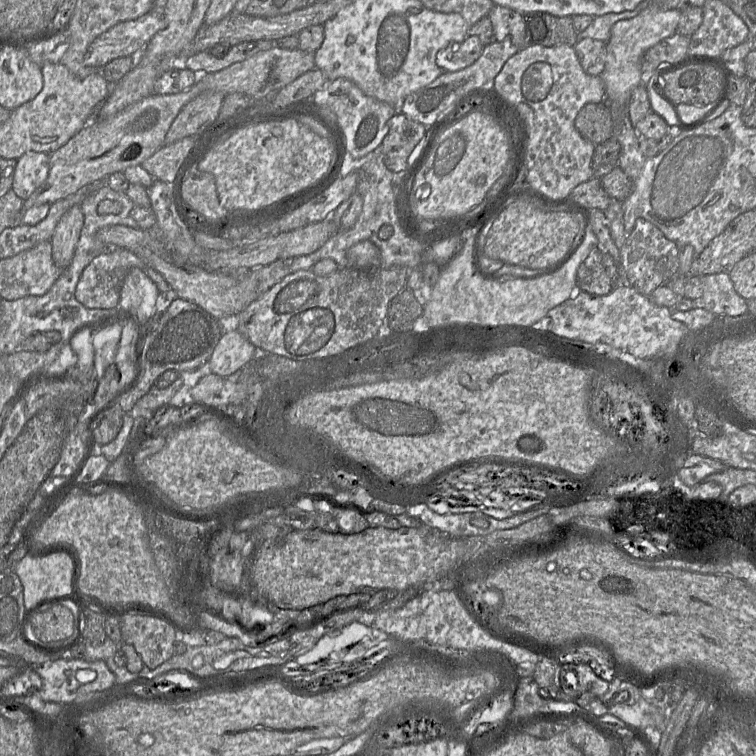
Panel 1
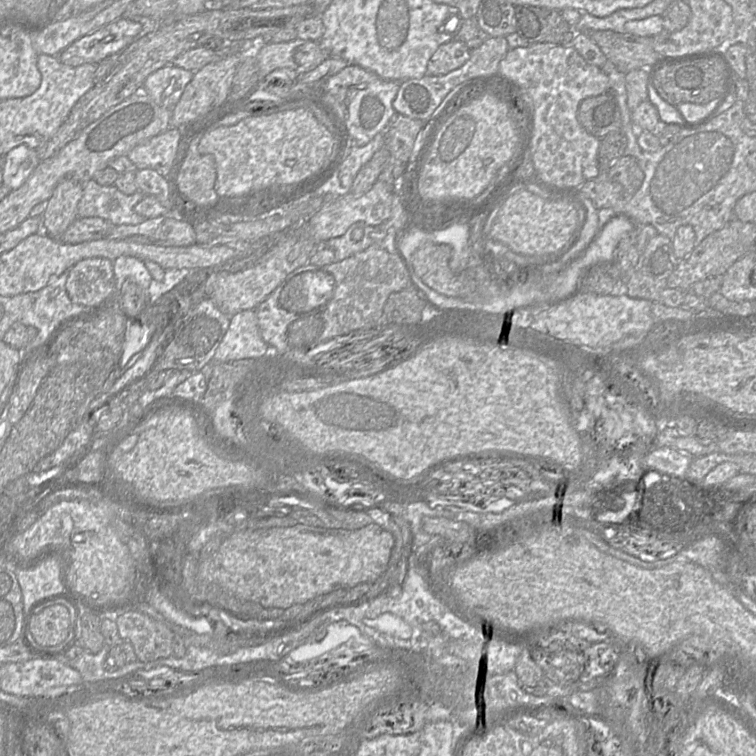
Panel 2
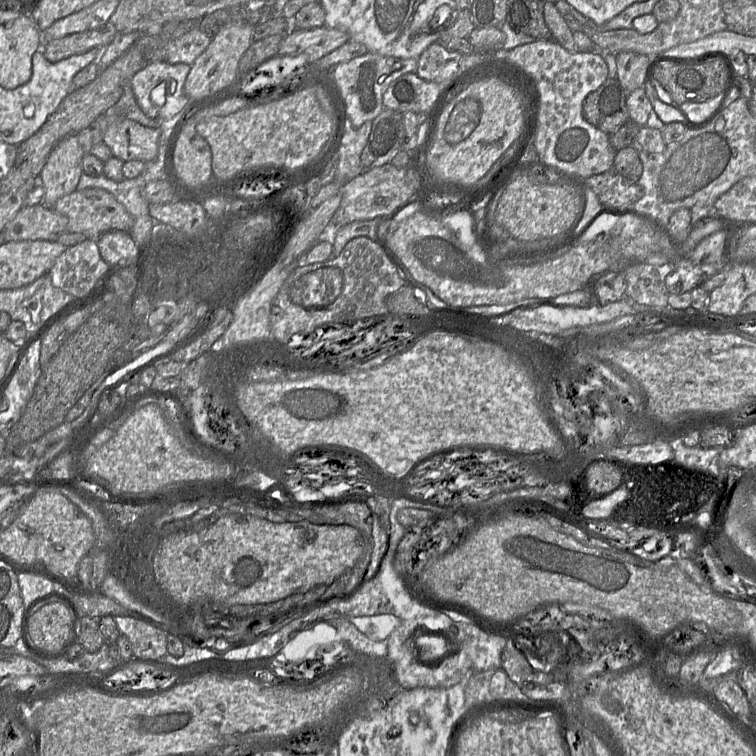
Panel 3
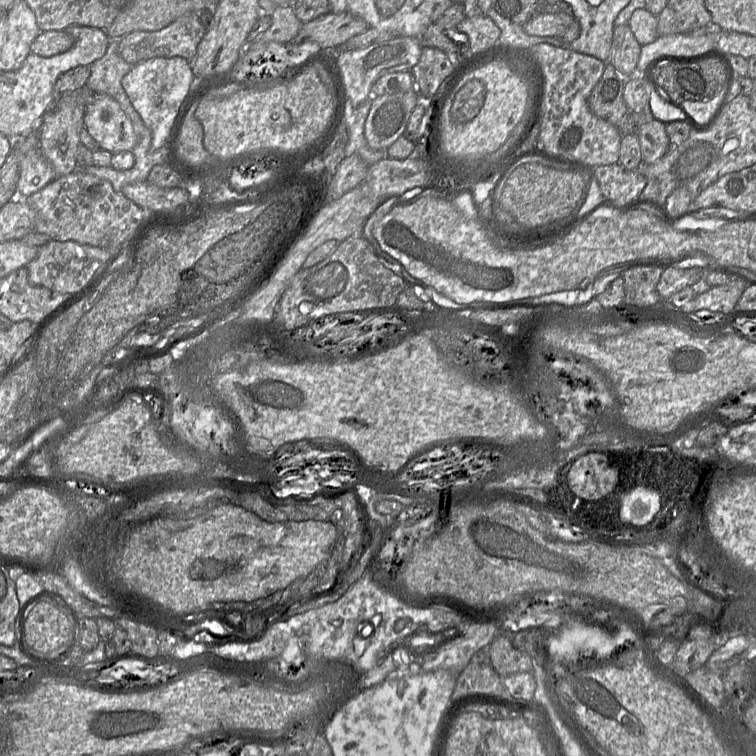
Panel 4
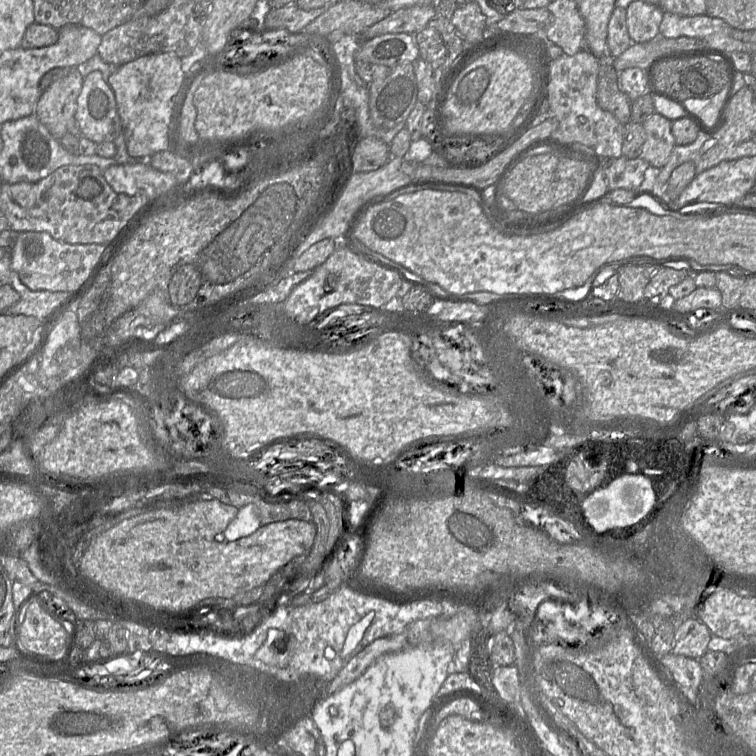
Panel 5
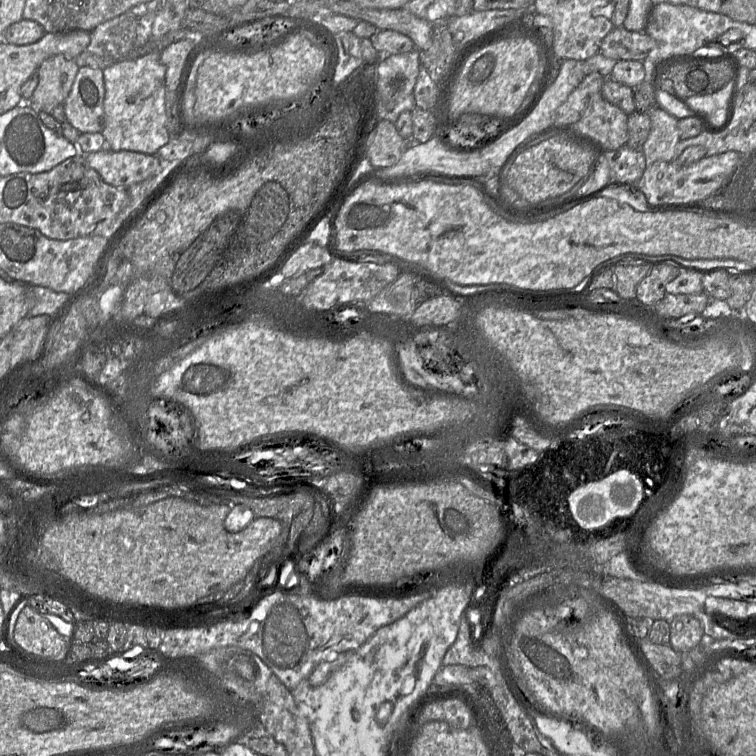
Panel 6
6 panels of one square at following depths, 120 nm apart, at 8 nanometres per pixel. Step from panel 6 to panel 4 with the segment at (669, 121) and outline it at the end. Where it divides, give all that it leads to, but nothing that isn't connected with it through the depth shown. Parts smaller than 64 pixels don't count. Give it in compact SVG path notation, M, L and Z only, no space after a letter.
M653 119L640 128L638 138L644 165L656 162L670 148L671 142L665 125L663 122Z

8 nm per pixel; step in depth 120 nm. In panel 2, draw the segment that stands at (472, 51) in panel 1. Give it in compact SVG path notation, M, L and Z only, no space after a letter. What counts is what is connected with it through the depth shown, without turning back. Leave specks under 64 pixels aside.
M461 41L441 44L427 63L426 75L446 75L468 61L470 54L471 50Z

